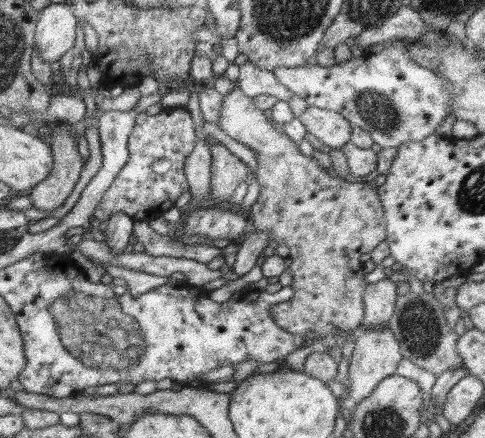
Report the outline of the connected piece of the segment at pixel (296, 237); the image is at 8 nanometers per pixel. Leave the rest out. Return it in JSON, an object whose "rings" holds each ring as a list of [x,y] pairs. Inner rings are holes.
{"rings":[[[239,87],[223,96],[218,125],[226,135],[257,153],[256,179],[263,189],[251,212],[246,215],[247,218],[254,229],[267,229],[272,240],[290,249],[287,257],[292,259],[292,263],[288,267],[287,276],[292,276],[290,287],[293,294],[289,300],[271,306],[270,313],[274,321],[282,329],[294,335],[301,335],[304,341],[308,333],[313,331],[317,339],[322,338],[322,343],[328,348],[326,351],[335,345],[342,345],[362,327],[365,308],[363,291],[367,283],[360,256],[371,253],[387,236],[385,211],[377,188],[372,188],[368,182],[353,183],[344,178],[331,177],[314,157],[302,154],[297,148],[298,145],[285,132],[274,128],[274,124],[264,116],[264,112],[254,105],[253,98],[244,95]]]}

